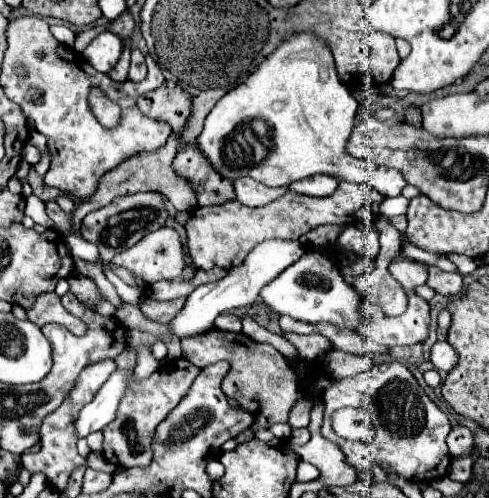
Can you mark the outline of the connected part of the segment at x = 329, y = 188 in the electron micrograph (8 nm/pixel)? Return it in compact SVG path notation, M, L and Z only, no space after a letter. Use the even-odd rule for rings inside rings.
M314 175L310 179L300 179L290 185L290 191L302 193L302 195L312 195L312 197L326 197L332 195L334 189L338 187L338 179L330 175Z

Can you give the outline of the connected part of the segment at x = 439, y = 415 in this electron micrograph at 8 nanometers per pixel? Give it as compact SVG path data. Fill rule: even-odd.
M382 363L372 369L346 377L334 379L332 385L324 391L326 411L322 423L322 435L336 445L342 447L346 461L358 471L372 471L374 463L386 463L398 475L406 479L422 479L436 481L442 479L450 465L450 451L446 445L446 437L450 433L448 417L428 399L424 389L418 385L414 375L402 363ZM340 407L358 407L368 411L376 437L370 443L352 443L346 439L338 439L332 429L332 415Z

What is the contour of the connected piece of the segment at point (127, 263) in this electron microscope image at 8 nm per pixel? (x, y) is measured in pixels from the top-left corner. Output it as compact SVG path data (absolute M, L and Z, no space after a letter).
M160 227L158 231L152 231L150 235L146 235L144 239L140 239L140 243L136 243L134 247L118 253L112 263L122 265L126 269L130 269L132 273L136 273L136 277L142 281L142 287L148 287L160 279L178 279L182 275L182 271L186 269L186 261L184 261L184 245L182 239L178 235L176 229L172 227Z

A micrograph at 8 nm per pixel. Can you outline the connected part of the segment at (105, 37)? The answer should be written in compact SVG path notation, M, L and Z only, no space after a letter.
M102 31L92 39L92 43L84 49L82 55L96 71L108 73L118 63L120 53L122 53L122 41L114 33Z

